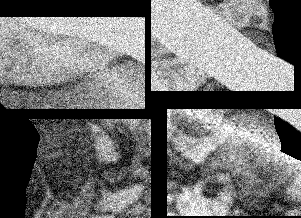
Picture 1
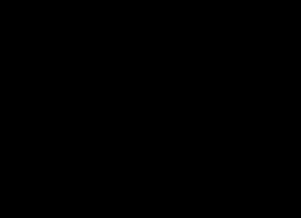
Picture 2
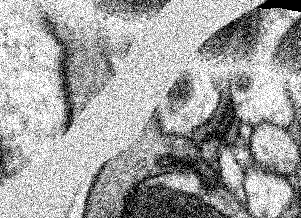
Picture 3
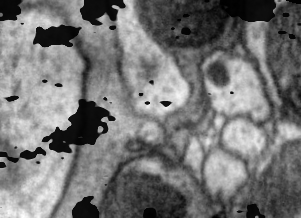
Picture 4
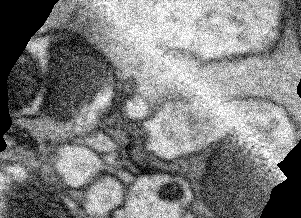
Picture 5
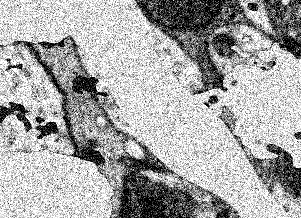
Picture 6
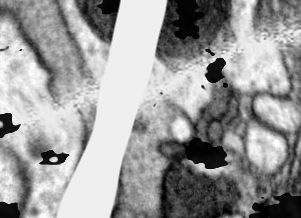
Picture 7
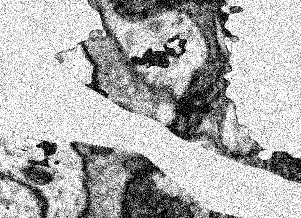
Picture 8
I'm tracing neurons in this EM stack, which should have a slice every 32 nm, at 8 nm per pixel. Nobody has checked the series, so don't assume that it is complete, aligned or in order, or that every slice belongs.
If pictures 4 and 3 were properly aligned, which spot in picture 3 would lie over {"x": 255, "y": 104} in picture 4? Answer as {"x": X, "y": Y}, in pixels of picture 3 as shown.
{"x": 277, "y": 103}

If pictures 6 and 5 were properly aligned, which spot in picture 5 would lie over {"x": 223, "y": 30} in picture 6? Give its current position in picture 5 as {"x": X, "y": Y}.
{"x": 186, "y": 198}

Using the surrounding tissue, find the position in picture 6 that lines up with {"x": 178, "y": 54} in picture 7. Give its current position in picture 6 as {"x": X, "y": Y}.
{"x": 181, "y": 29}

